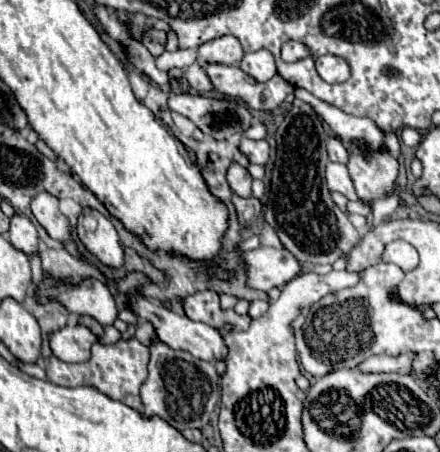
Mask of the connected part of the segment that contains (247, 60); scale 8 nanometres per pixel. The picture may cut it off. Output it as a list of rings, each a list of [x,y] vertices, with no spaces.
[[[258,50],[258,52],[246,54],[240,62],[240,68],[246,74],[250,74],[252,78],[256,78],[258,82],[266,82],[272,76],[276,76],[276,62],[268,50]]]

